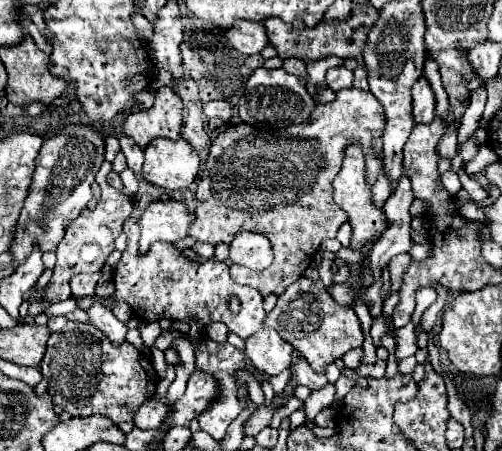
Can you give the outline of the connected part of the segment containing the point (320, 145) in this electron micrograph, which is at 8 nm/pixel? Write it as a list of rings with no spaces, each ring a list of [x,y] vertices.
[[[352,87],[352,89],[338,91],[334,101],[316,105],[312,111],[312,119],[308,123],[292,125],[286,129],[256,129],[248,123],[226,127],[210,147],[210,155],[202,171],[202,179],[196,189],[197,207],[194,212],[194,224],[190,227],[189,234],[194,235],[198,241],[213,246],[218,243],[230,245],[236,233],[240,231],[258,231],[268,235],[276,258],[274,265],[268,271],[262,271],[260,285],[254,287],[260,291],[262,297],[270,293],[282,295],[284,289],[296,279],[300,279],[304,271],[310,267],[312,255],[316,253],[320,243],[326,237],[334,237],[340,225],[348,223],[346,211],[342,211],[332,199],[332,181],[342,167],[348,145],[354,143],[362,147],[368,159],[368,185],[376,183],[380,175],[382,159],[380,155],[376,155],[372,139],[382,135],[384,125],[386,125],[384,107],[378,103],[378,99],[370,91]]]

